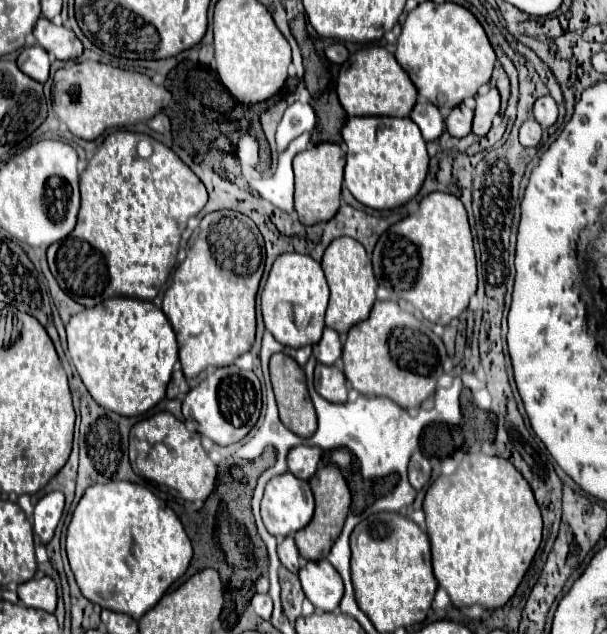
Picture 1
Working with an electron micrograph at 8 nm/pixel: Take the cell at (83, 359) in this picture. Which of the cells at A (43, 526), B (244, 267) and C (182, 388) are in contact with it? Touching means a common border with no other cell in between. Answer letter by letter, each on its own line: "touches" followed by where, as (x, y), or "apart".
A: apart
B: touches (174, 332)
C: touches (168, 383)

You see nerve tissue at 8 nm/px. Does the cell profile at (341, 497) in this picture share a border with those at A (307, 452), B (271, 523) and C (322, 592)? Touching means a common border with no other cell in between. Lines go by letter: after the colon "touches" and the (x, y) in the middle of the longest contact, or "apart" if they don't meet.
A: touches (315, 471)
B: touches (314, 508)
C: touches (314, 560)

